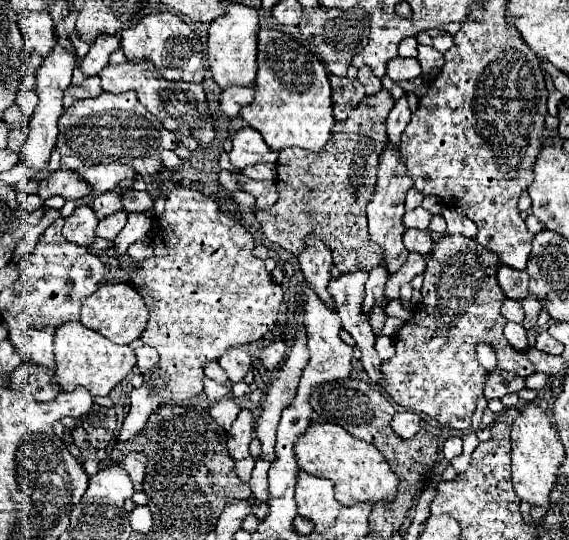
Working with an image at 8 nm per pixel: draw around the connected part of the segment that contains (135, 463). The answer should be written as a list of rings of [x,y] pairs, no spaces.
[[[128,453],[122,457],[122,461],[116,461],[114,465],[122,467],[130,475],[134,491],[142,491],[142,481],[146,471],[146,457],[142,453]]]

